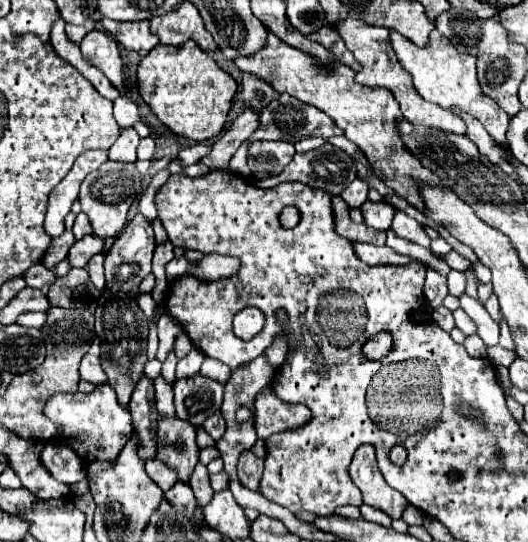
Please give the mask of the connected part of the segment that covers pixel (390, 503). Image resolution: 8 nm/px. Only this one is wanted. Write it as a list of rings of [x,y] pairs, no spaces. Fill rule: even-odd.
[[[361,445],[361,449],[355,451],[355,457],[349,465],[349,475],[353,483],[361,489],[363,501],[367,505],[385,511],[391,519],[401,517],[401,513],[407,507],[407,499],[399,491],[391,489],[387,481],[383,481],[383,475],[379,473],[375,461],[373,445]]]

